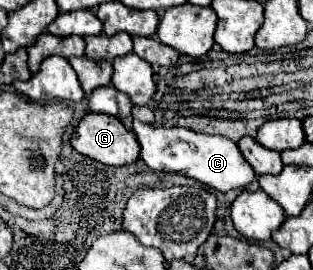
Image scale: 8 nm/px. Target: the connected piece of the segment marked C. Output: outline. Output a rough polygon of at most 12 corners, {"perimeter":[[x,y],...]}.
{"perimeter":[[134,120],[140,158],[228,192],[254,180],[236,142]]}

